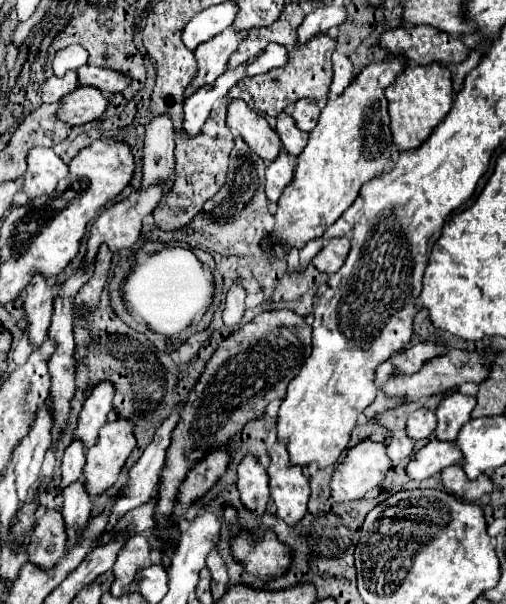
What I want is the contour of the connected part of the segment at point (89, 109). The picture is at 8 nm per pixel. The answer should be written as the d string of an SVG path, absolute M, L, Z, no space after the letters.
M79 86L77 90L61 98L61 108L57 116L69 126L81 126L91 120L97 120L107 108L107 104L109 100L97 88Z

